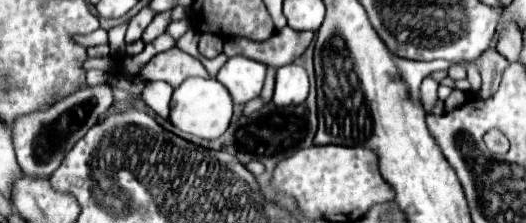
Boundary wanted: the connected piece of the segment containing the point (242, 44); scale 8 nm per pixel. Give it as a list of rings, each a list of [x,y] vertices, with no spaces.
[[[285,26],[265,42],[253,42],[247,38],[227,38],[223,46],[223,54],[225,56],[245,54],[247,58],[259,60],[267,66],[281,68],[283,64],[295,60],[295,46],[309,46],[311,40],[313,40],[313,32],[297,32]]]

